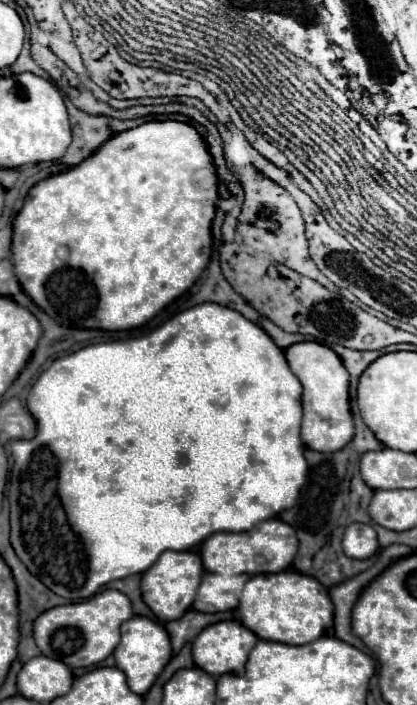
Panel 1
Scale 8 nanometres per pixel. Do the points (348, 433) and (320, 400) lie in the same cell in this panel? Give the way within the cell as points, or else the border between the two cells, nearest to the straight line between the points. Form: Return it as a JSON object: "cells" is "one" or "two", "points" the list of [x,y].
{"cells":"one","points":[[340,416]]}

